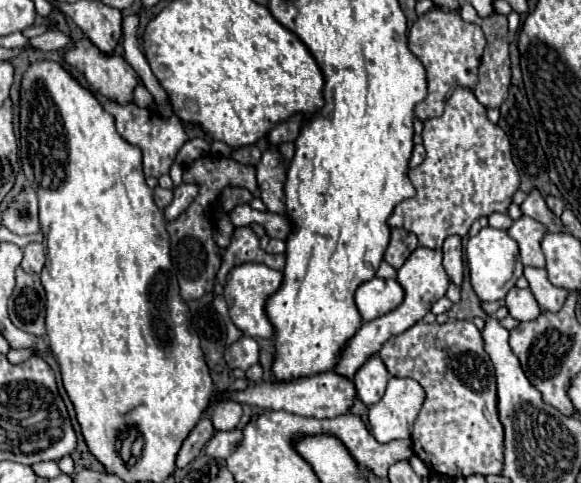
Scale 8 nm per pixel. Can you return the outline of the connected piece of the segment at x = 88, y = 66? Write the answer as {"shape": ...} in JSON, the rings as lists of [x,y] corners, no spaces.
{"shape":[[[88,39],[76,41],[76,45],[66,51],[64,59],[68,65],[82,71],[96,93],[116,103],[130,101],[136,83],[140,83],[136,71],[122,57],[104,55]]]}

